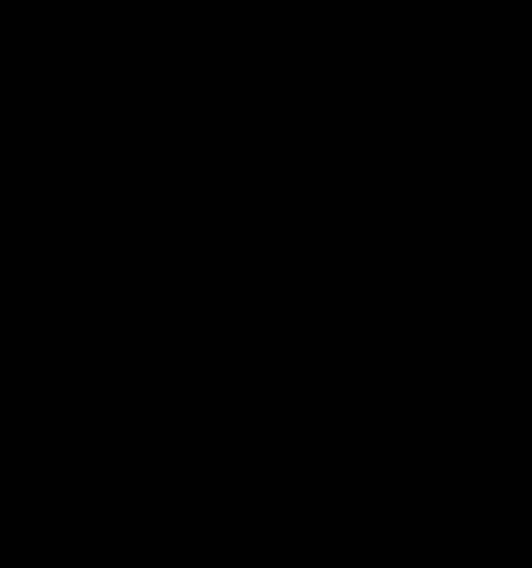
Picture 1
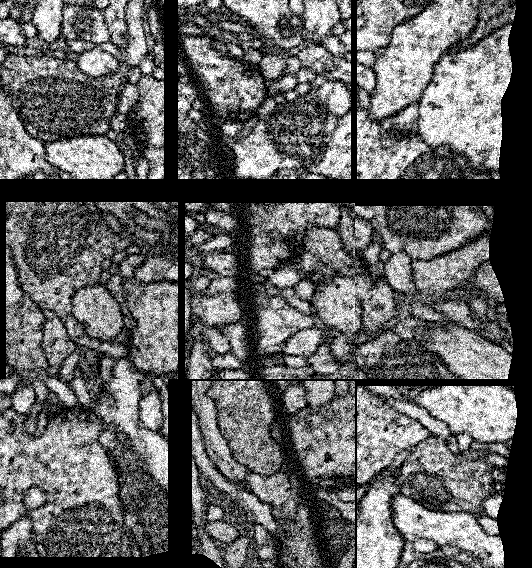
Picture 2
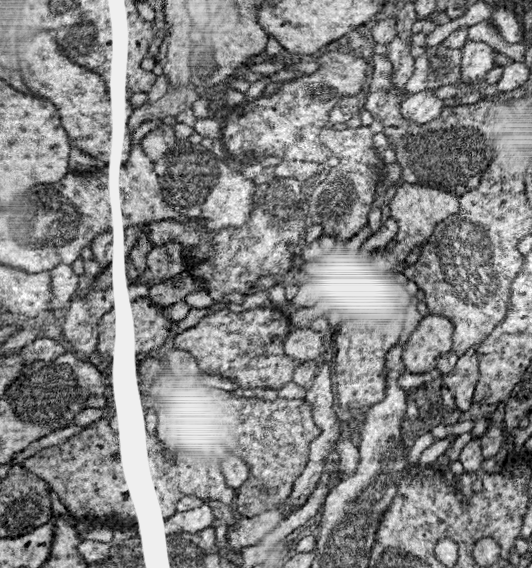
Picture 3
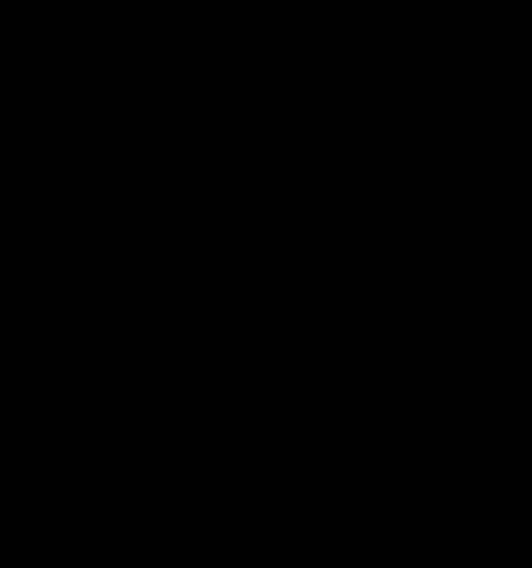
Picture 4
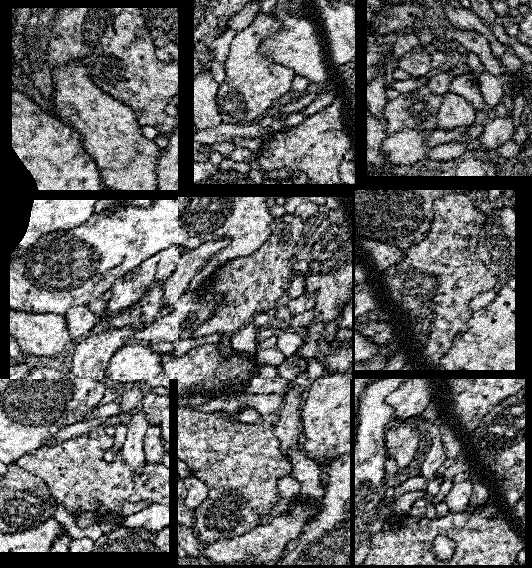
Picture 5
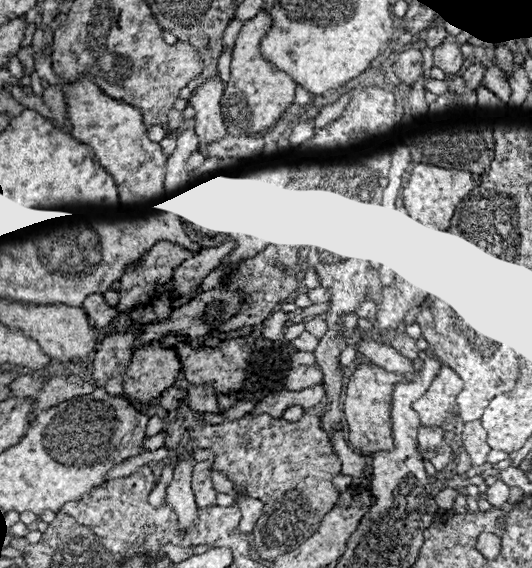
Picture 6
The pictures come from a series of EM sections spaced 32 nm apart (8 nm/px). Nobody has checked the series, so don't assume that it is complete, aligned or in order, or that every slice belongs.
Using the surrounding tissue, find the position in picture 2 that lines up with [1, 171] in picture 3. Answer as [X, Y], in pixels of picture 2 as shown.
[482, 134]

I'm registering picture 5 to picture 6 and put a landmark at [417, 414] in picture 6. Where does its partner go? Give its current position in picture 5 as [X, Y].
[389, 408]

